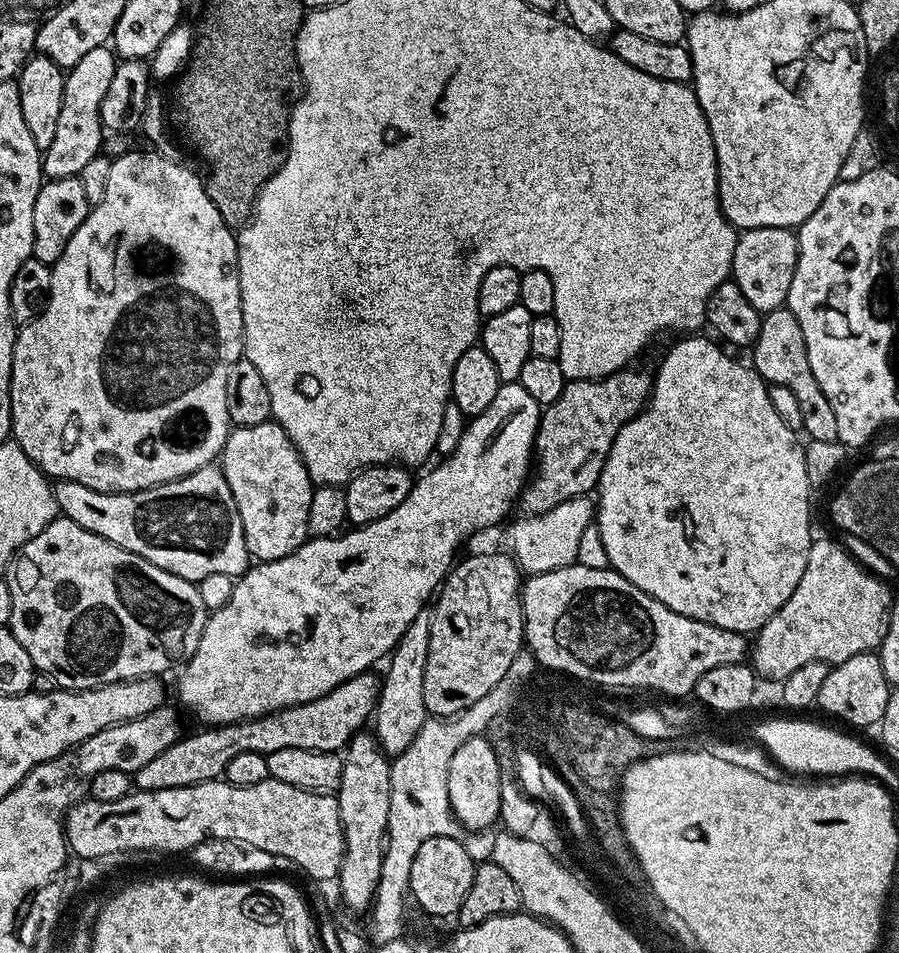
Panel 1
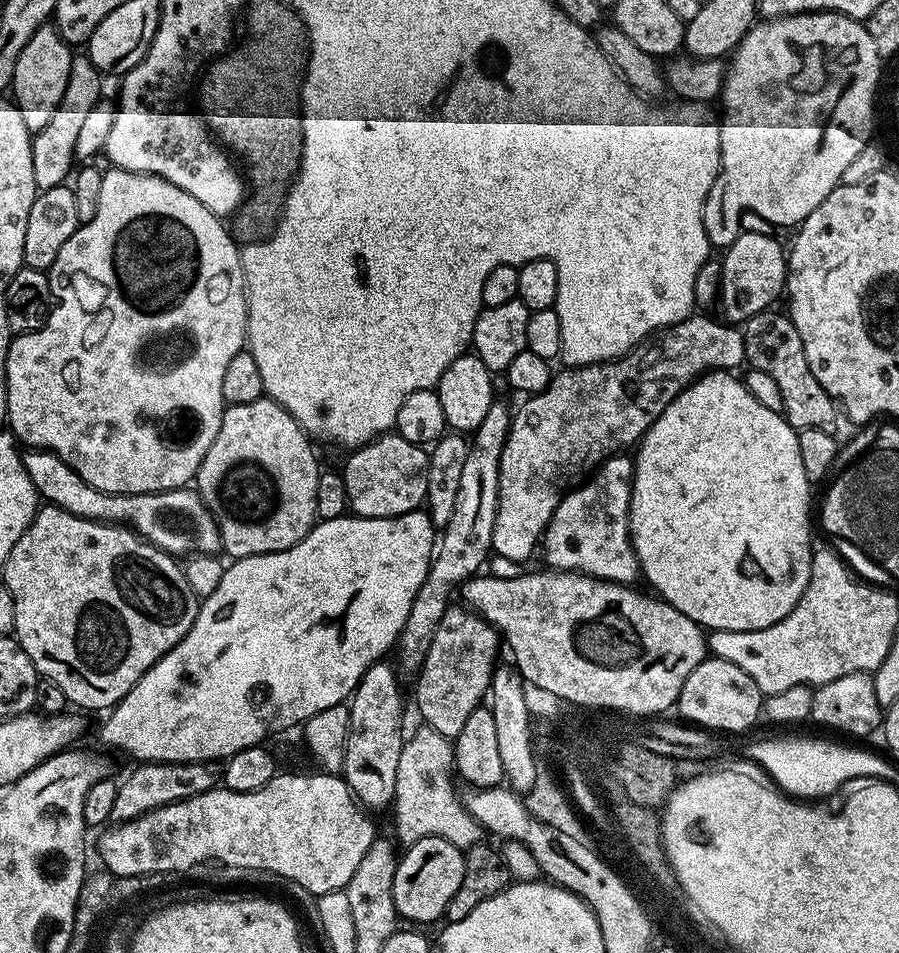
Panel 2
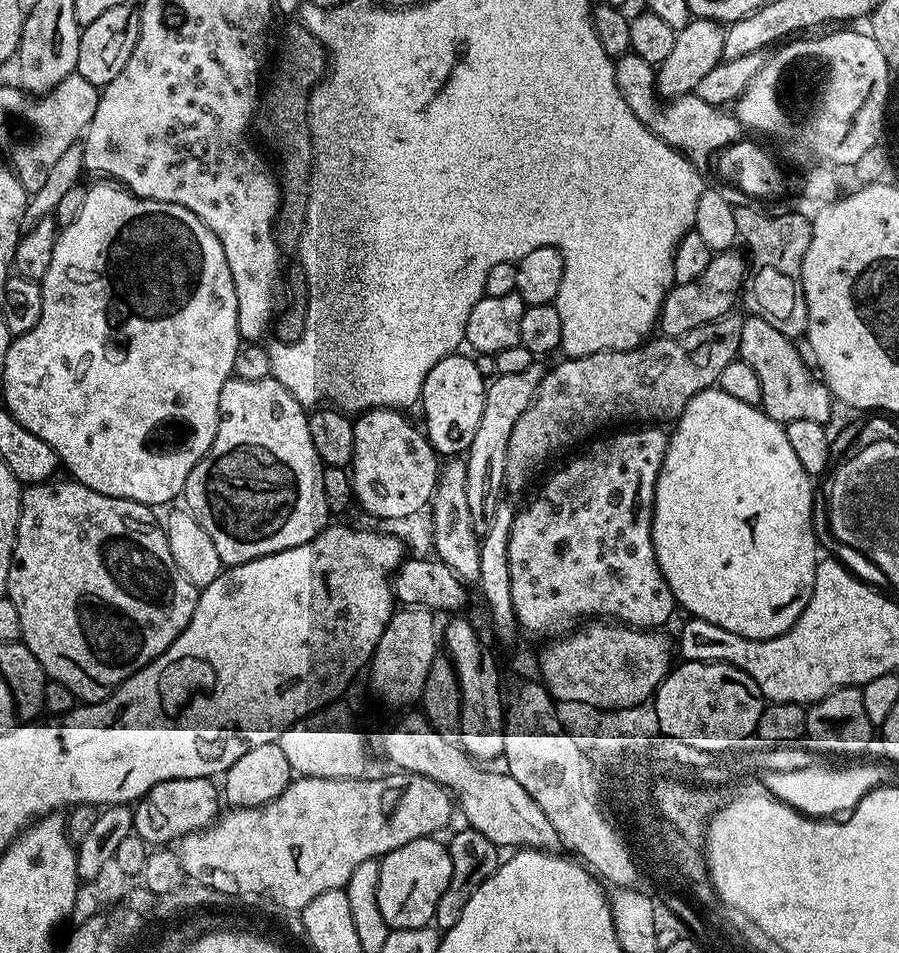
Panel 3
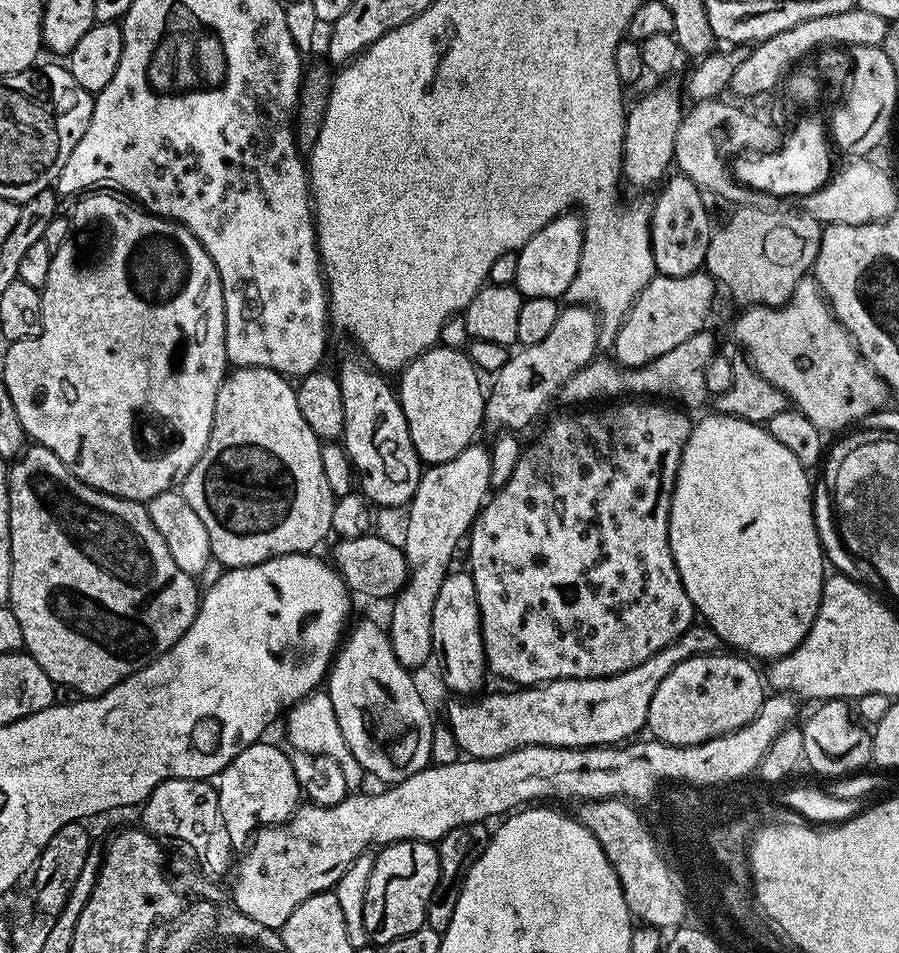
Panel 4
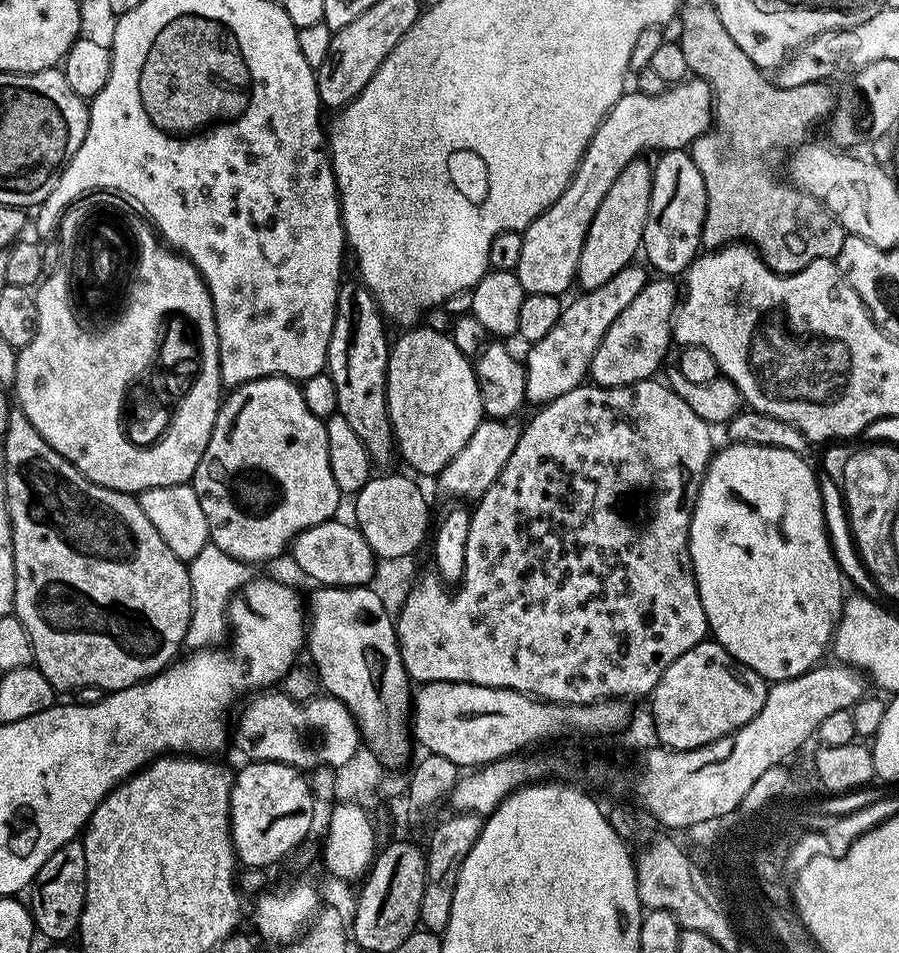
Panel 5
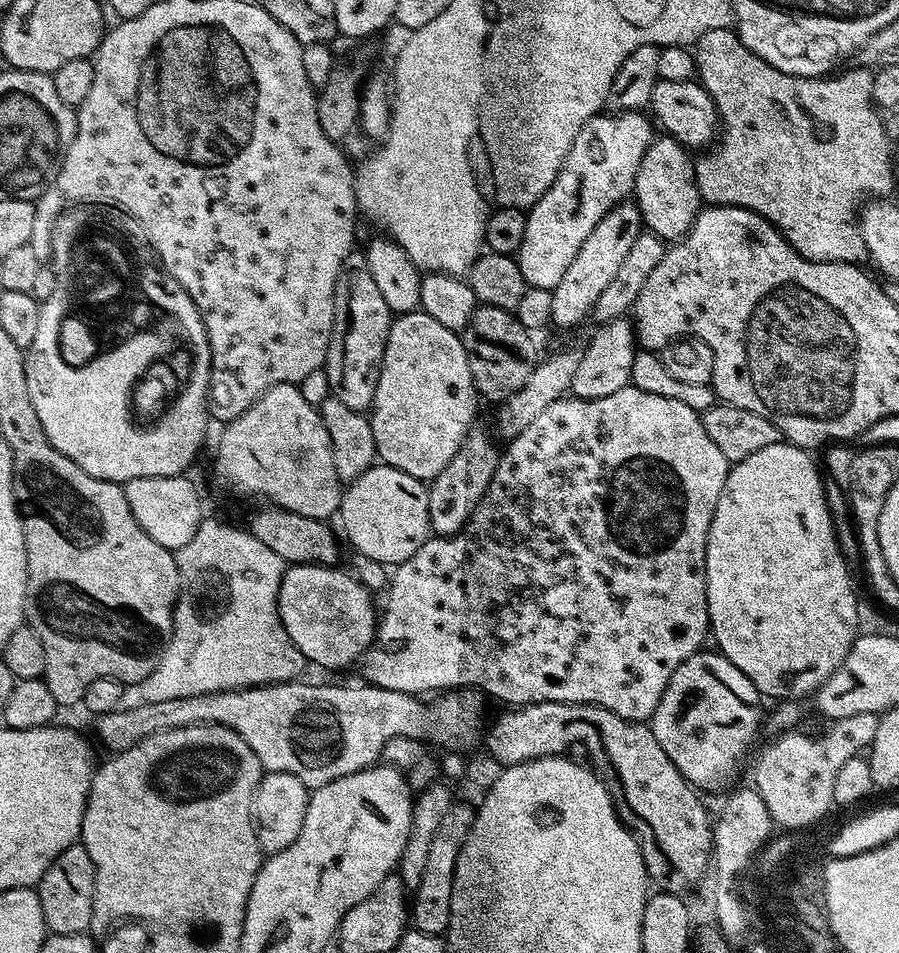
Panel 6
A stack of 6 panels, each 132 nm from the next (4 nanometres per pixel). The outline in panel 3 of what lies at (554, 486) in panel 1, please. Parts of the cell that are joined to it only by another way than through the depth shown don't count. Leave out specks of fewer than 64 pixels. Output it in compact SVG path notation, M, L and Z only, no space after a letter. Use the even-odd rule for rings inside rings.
M729 314L690 330L682 338L661 335L660 340L649 339L640 347L625 352L572 356L564 358L568 360L554 365L552 369L549 367L538 386L536 397L530 402L530 406L526 406L526 410L522 410L522 418L514 422L514 430L510 430L510 446L506 446L504 488L512 492L522 491L555 456L568 451L571 453L575 444L583 445L589 438L605 430L612 430L617 426L636 426L641 422L675 421L684 413L690 398L713 387L719 381L722 370L726 370L726 366L730 366L730 362L739 357L740 331L743 325L744 320L741 317Z

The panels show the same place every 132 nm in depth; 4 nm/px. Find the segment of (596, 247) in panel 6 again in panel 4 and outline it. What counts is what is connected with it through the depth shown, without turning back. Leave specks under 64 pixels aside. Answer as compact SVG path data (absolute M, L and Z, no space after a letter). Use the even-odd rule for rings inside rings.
M664 84L661 88L656 88L653 92L648 92L636 105L627 109L624 118L624 171L622 180L625 185L632 188L652 188L665 179L666 173L673 167L676 155L674 154L674 142L678 142L678 130L681 122L684 121L686 111L685 105L680 105L682 92L670 85Z

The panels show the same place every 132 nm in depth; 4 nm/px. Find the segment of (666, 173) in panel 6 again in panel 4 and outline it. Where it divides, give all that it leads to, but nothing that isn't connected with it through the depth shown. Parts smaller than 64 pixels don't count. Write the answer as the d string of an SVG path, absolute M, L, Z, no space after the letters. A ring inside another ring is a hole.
M679 174L672 175L663 181L656 206L654 204L650 210L652 257L659 275L685 276L704 268L706 246L710 246L714 223L712 224L711 218L708 217L708 208L704 205L705 197L702 195L702 189L690 178Z

